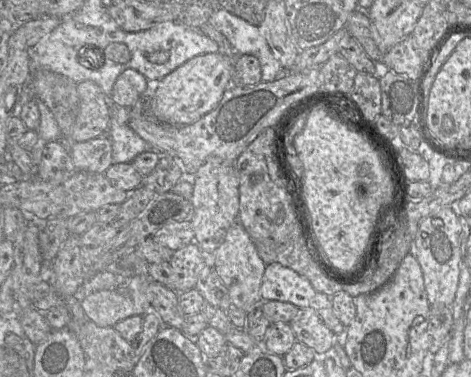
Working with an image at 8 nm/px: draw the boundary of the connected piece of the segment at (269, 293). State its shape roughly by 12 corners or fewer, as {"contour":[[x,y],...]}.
{"contour":[[277,262],[266,265],[263,300],[316,310],[310,281]]}

